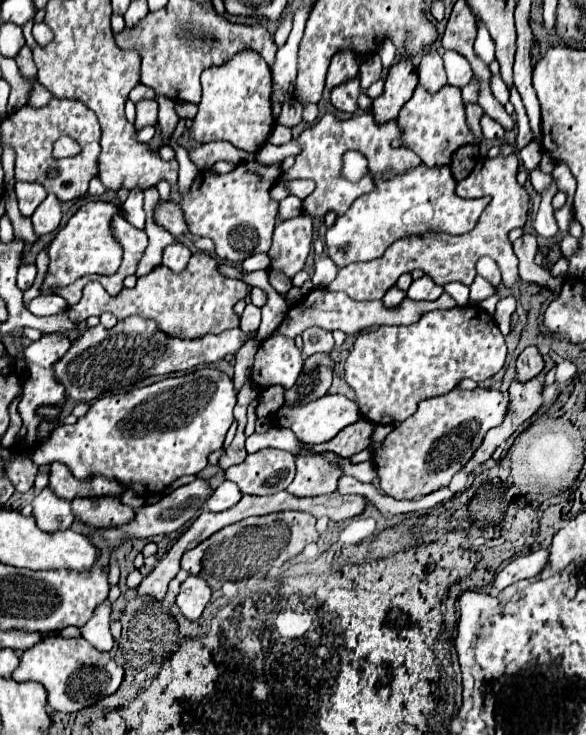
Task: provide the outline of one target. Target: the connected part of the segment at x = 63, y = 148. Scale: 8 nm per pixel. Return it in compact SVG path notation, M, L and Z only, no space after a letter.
M62 136L54 142L54 158L75 156L81 151L79 144L68 136Z

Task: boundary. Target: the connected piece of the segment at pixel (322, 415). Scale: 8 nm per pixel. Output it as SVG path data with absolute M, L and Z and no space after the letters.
M326 394L324 398L318 398L318 400L302 404L302 406L282 406L274 414L272 420L276 426L290 428L306 444L322 444L322 442L332 440L342 428L358 422L360 420L360 408L356 406L354 400L348 400L346 396Z

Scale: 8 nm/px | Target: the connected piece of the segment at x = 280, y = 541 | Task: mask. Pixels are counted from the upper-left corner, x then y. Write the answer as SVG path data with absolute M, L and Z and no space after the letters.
M276 512L266 516L250 516L218 530L216 534L200 542L196 548L188 550L182 556L180 565L194 576L202 576L212 590L220 590L226 582L250 578L264 580L272 568L283 567L288 570L285 564L289 565L290 558L316 540L316 518L306 512Z

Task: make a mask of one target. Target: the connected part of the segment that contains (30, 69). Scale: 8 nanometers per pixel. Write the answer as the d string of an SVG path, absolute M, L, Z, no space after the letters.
M24 46L24 48L18 52L16 62L18 62L20 74L22 74L26 80L36 80L36 64L34 64L34 58L32 58L32 50L30 50L28 46Z

